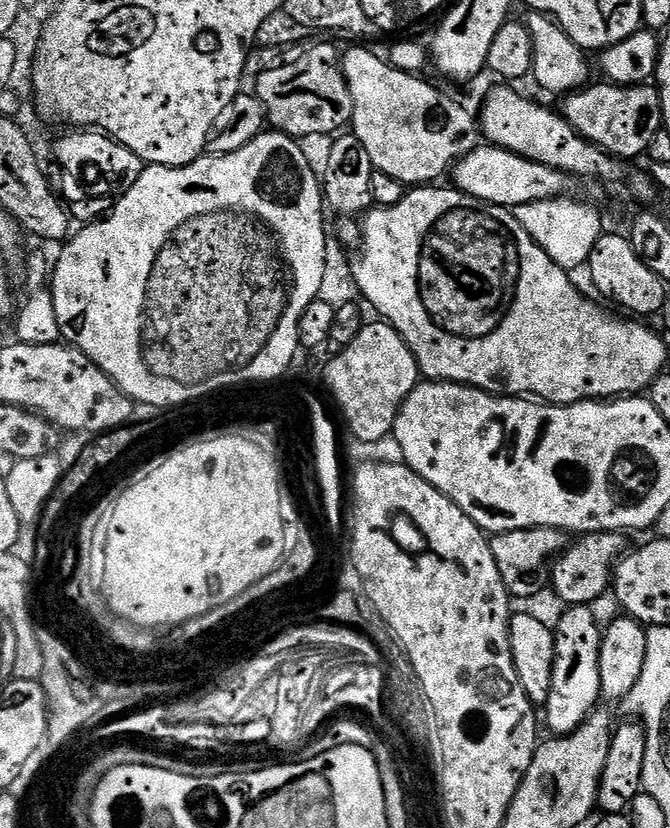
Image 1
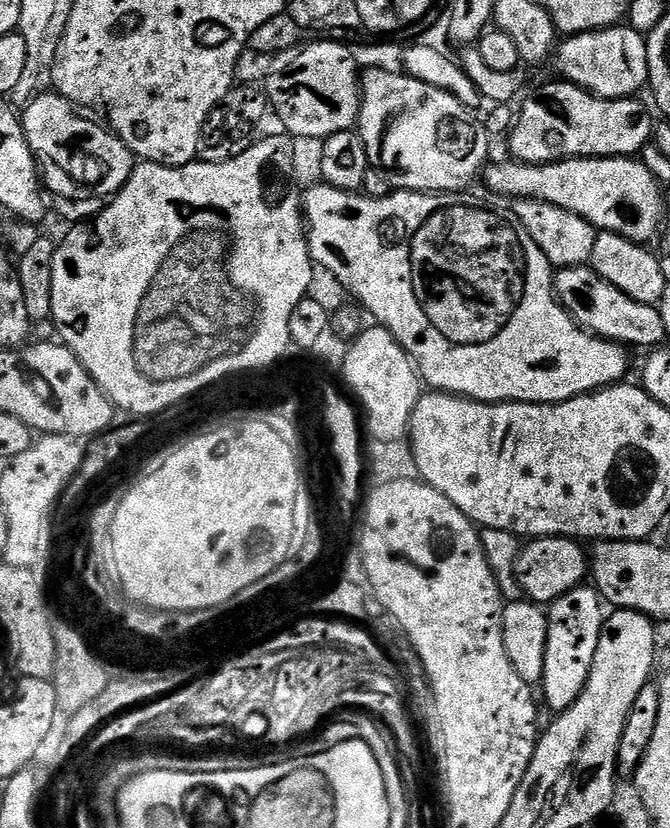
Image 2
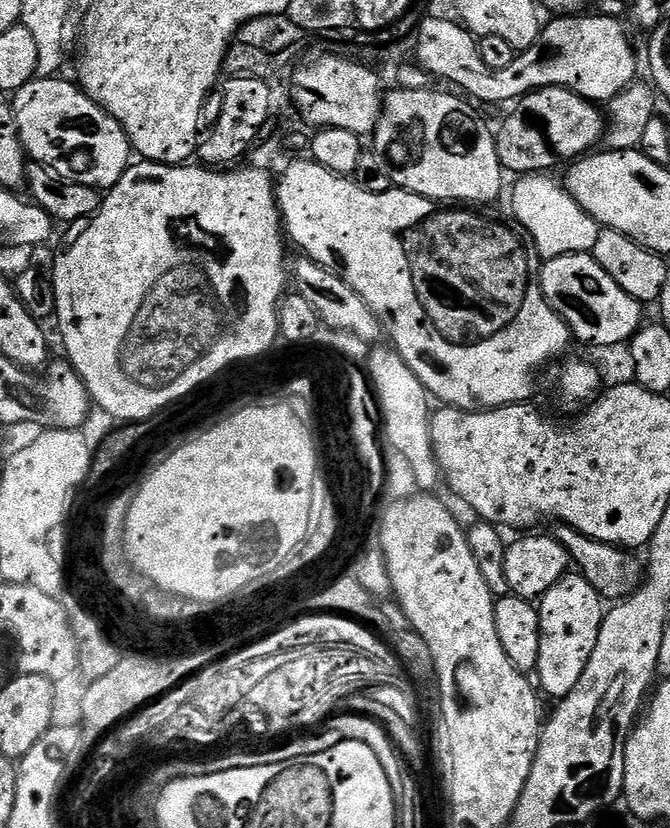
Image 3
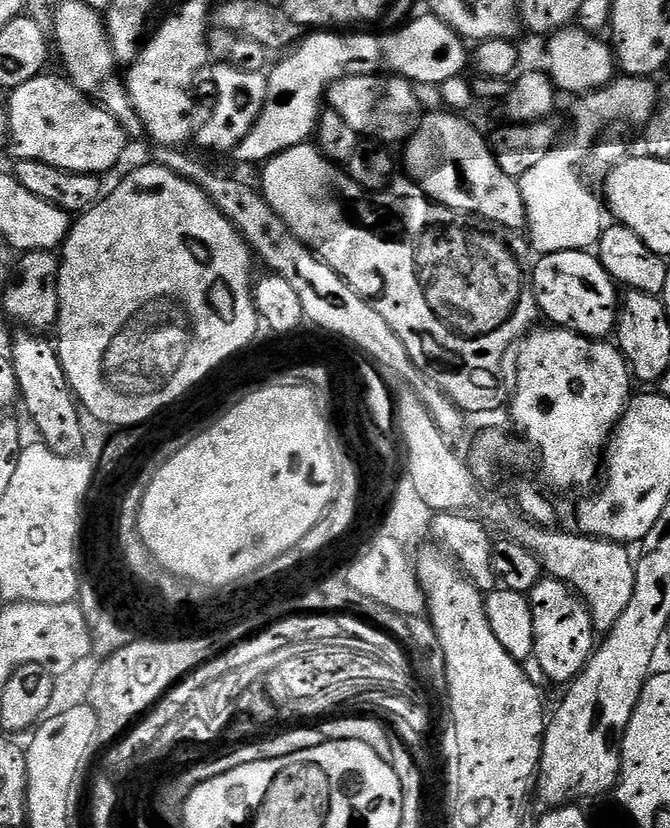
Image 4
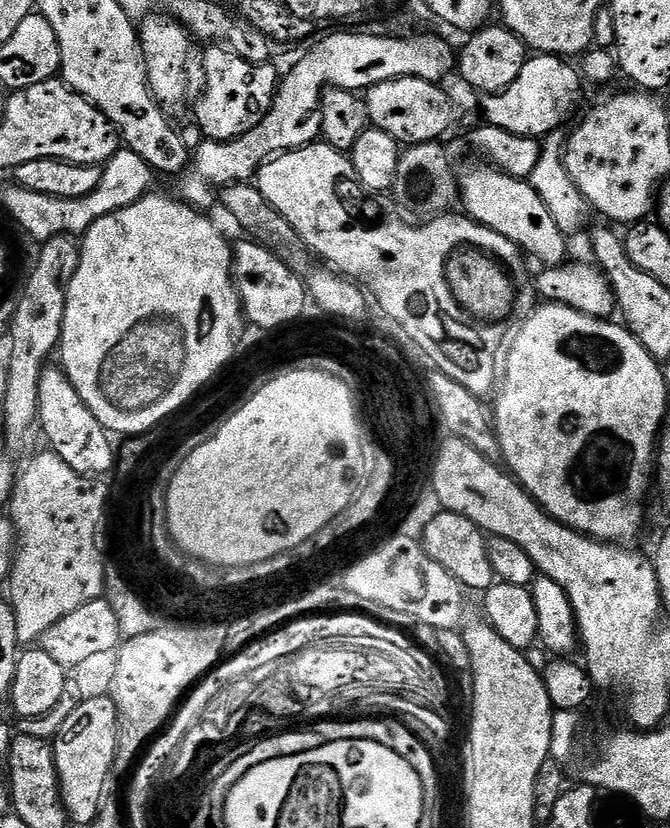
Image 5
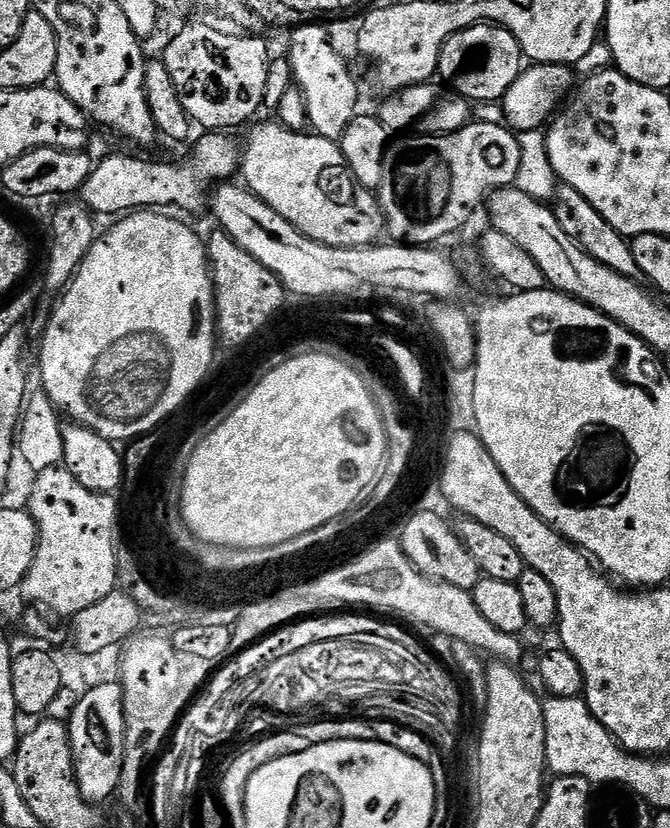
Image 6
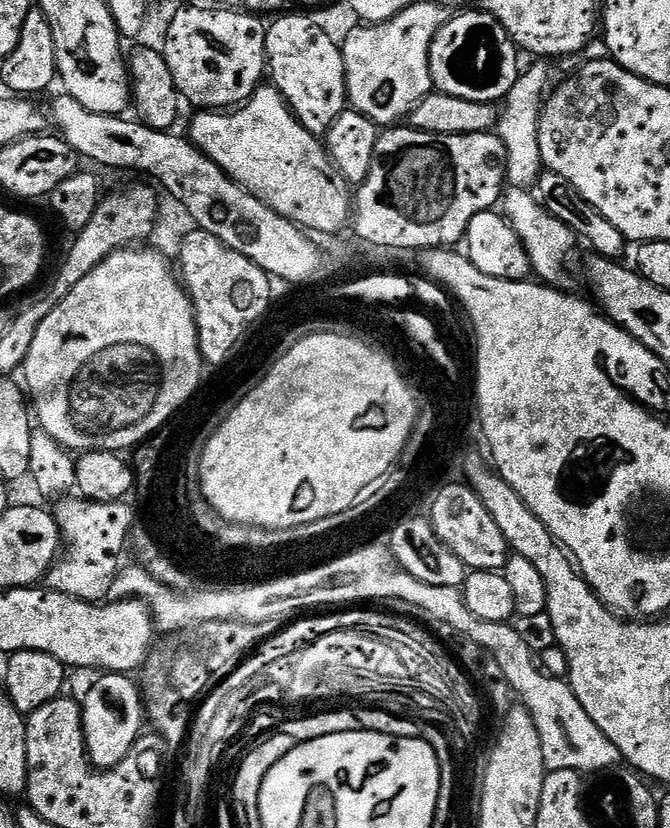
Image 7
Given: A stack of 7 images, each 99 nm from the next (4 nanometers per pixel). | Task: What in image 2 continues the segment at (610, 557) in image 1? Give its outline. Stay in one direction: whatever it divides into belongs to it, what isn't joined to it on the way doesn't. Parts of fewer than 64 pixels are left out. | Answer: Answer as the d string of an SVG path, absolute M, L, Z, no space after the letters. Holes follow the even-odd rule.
M566 536L532 538L521 547L514 565L520 591L533 604L550 606L562 594L581 587L590 576L590 556L585 545Z

